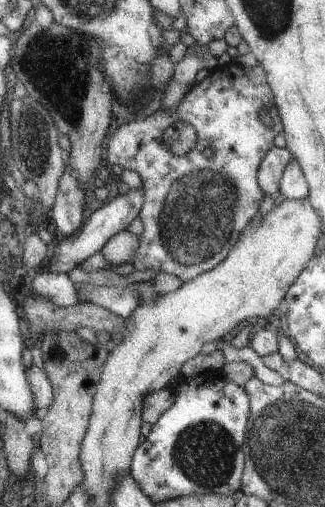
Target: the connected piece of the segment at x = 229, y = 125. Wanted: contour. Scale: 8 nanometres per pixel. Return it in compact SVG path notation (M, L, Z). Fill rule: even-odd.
M234 60L214 67L202 80L194 82L172 110L158 108L144 120L130 121L112 130L106 142L104 163L108 166L118 164L136 172L143 187L142 206L138 213L143 232L138 237L136 252L130 260L134 270L153 270L175 276L182 282L190 282L198 274L222 262L242 230L257 216L263 198L256 178L258 164L273 146L272 139L280 131L282 121L274 106L264 69L258 65L242 67ZM260 110L268 110L272 126L264 126L260 122ZM174 122L186 122L196 132L196 144L184 156L174 156L166 146L162 146L162 132ZM205 149L212 150L210 158L203 155Z

